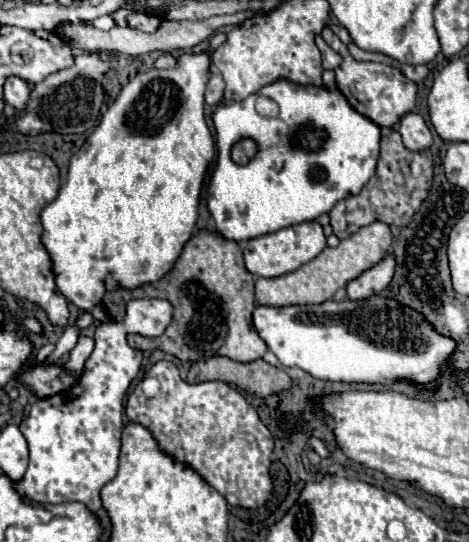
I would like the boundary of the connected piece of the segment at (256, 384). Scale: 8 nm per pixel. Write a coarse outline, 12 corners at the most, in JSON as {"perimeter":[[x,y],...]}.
{"perimeter":[[228,357],[196,361],[188,383],[224,381],[268,397],[290,377],[268,363]]}

